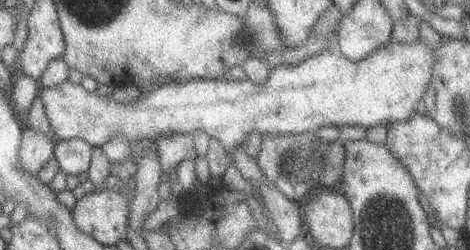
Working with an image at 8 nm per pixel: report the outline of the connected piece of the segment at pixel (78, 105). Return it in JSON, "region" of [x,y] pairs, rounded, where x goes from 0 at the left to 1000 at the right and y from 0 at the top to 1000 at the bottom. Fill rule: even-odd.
{"region":[[[887,152],[883,164],[868,164],[866,172],[849,172],[836,160],[823,168],[815,188],[800,196],[779,220],[774,236],[764,244],[743,244],[738,232],[728,224],[728,212],[717,188],[704,188],[691,204],[666,208],[664,224],[653,228],[632,252],[632,260],[585,260],[577,268],[570,288],[568,316],[560,332],[540,336],[530,320],[502,320],[502,316],[477,316],[470,312],[402,312],[389,328],[385,324],[360,324],[353,336],[343,336],[334,344],[334,356],[321,360],[317,376],[309,380],[309,392],[294,400],[291,392],[262,396],[260,404],[245,400],[236,380],[215,380],[206,368],[185,368],[177,360],[170,336],[157,336],[145,316],[123,332],[119,344],[83,352],[81,380],[83,396],[89,404],[96,468],[111,508],[113,540],[121,548],[121,564],[134,564],[138,556],[172,556],[181,572],[189,572],[196,584],[213,584],[219,572],[230,568],[240,544],[257,536],[268,548],[274,564],[279,560],[317,560],[340,540],[360,536],[404,536],[413,540],[413,528],[428,524],[436,532],[445,552],[457,552],[472,584],[483,620],[487,620],[485,664],[479,668],[474,700],[468,708],[472,744],[479,748],[481,764],[523,772],[530,764],[530,728],[521,724],[509,688],[496,668],[496,644],[489,644],[489,620],[494,616],[494,596],[509,580],[511,564],[526,540],[534,536],[536,524],[549,524],[560,540],[606,540],[606,536],[634,536],[657,520],[674,520],[679,508],[687,504],[709,504],[723,512],[726,504],[747,504],[747,508],[770,508],[779,524],[783,516],[798,512],[800,504],[819,504],[828,488],[862,484],[874,464],[885,460],[885,428],[891,404],[898,404],[896,384],[900,360],[906,352],[913,312],[919,308],[919,200],[898,176]]]}

